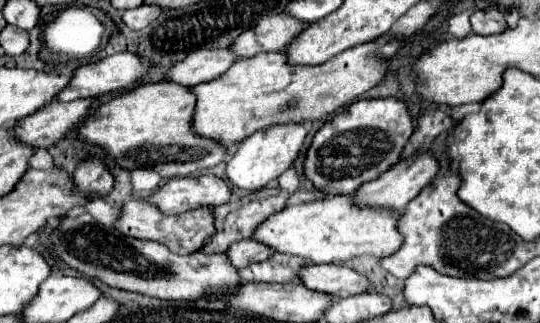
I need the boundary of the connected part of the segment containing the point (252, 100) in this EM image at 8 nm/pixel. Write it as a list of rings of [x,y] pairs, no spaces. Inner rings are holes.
[[[382,36],[374,42],[364,44],[364,46],[362,44],[354,46],[354,48],[350,48],[350,50],[346,50],[346,52],[342,52],[342,54],[334,56],[332,60],[318,64],[318,66],[288,66],[284,52],[264,52],[254,58],[236,60],[228,68],[228,72],[224,72],[216,80],[192,86],[192,90],[196,94],[196,110],[194,110],[194,118],[192,118],[192,130],[202,138],[216,140],[226,150],[234,150],[238,142],[242,142],[244,138],[248,138],[250,134],[254,134],[258,130],[266,130],[266,126],[288,124],[288,122],[294,122],[294,124],[314,122],[324,116],[330,116],[332,112],[342,110],[344,106],[350,106],[360,94],[368,92],[370,88],[374,88],[376,84],[382,82],[388,66],[376,58],[376,52],[390,40],[392,38]]]

